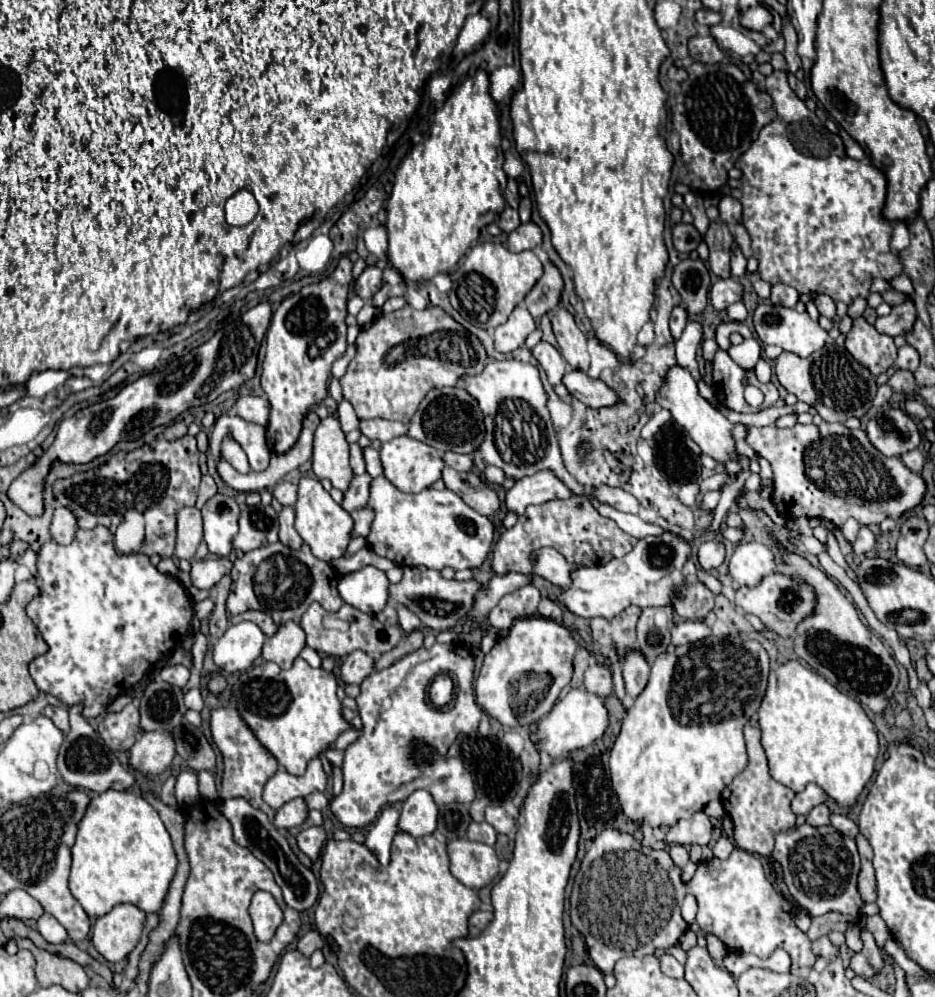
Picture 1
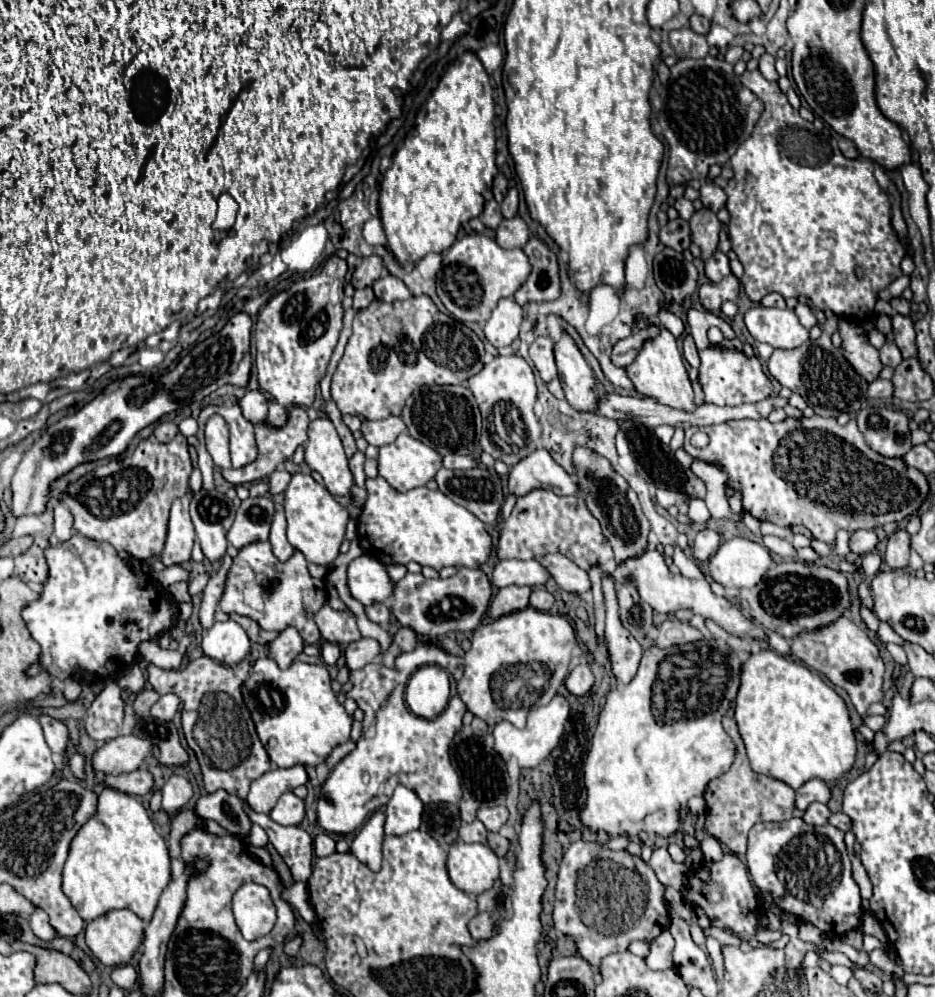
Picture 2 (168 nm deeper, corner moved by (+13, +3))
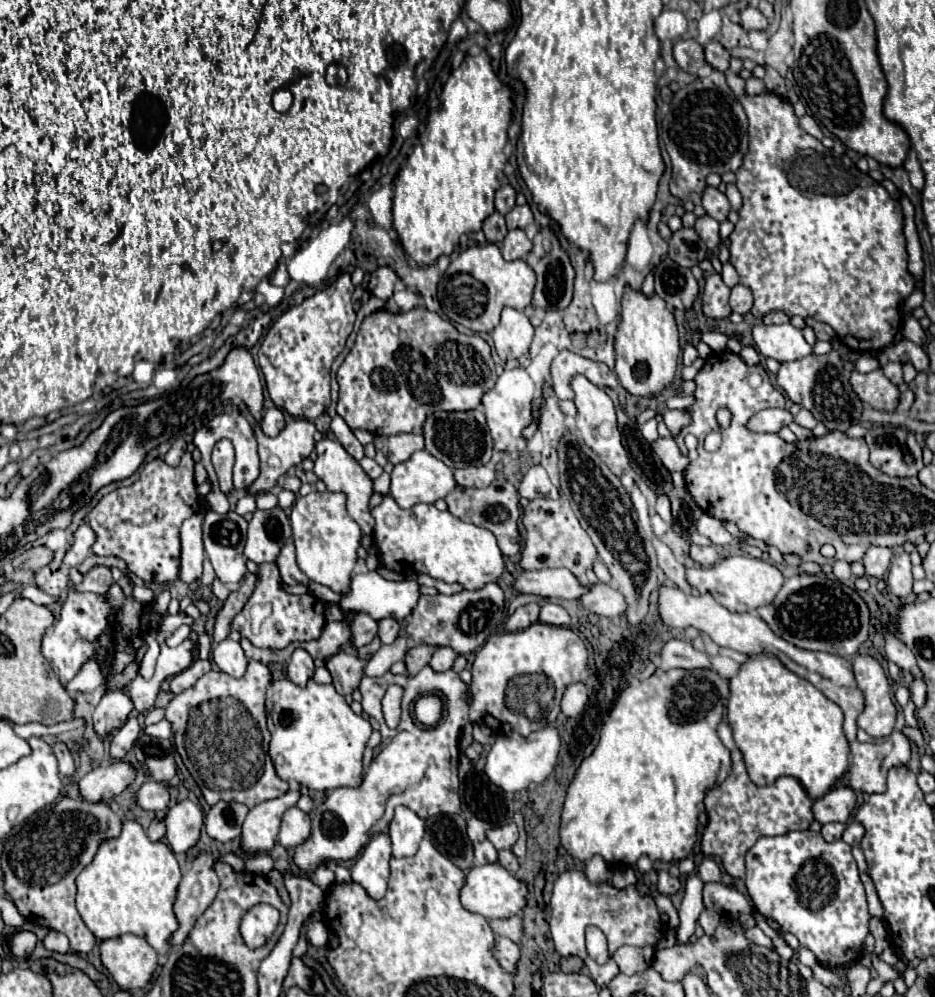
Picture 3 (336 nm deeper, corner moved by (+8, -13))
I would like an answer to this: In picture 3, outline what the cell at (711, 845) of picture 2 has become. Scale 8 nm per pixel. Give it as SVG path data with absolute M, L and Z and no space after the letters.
M703 858L703 862L697 868L697 874L703 882L721 882L721 870L713 858Z

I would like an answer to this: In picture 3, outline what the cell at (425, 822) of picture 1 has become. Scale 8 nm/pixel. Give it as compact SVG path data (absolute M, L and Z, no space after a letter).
M397 806L395 816L389 824L389 838L393 842L393 856L413 856L425 834L425 822L411 812L407 806Z

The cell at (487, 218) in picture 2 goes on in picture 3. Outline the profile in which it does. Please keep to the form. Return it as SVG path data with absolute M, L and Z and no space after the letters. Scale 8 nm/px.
M493 212L491 216L487 216L487 220L483 222L483 234L489 242L493 244L501 244L505 234L507 234L507 228L505 228L505 218L499 214L499 212Z

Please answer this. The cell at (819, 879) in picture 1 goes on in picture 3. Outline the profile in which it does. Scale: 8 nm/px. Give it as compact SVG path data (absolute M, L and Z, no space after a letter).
M789 832L773 838L759 838L745 856L747 862L747 892L755 904L755 908L775 920L785 932L797 936L799 944L809 948L817 962L825 968L841 968L851 966L859 960L863 950L863 940L869 934L869 912L865 890L857 872L857 864L851 856L851 846L843 840L825 842L819 832Z

